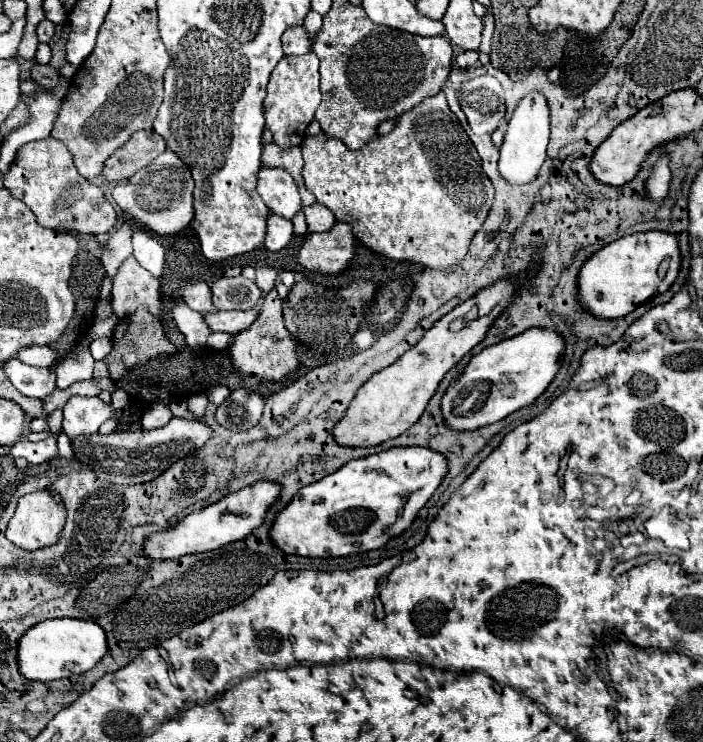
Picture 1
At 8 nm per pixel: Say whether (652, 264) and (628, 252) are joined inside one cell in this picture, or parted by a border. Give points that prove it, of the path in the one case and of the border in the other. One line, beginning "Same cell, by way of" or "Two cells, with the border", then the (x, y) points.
Same cell, by way of (642, 253)

